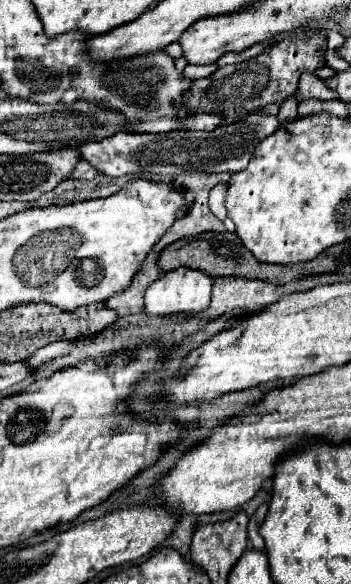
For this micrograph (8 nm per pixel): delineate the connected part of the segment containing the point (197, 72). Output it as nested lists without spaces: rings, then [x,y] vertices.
[[[187,64],[184,69],[184,75],[191,79],[207,78],[213,74],[218,67],[215,64],[211,65],[193,65]]]

